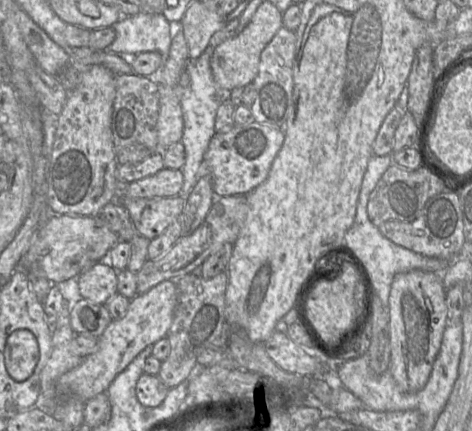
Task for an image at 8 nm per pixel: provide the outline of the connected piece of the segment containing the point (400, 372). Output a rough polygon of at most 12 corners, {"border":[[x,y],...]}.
{"border":[[442,273],[396,274],[389,370],[428,381],[447,325]]}

